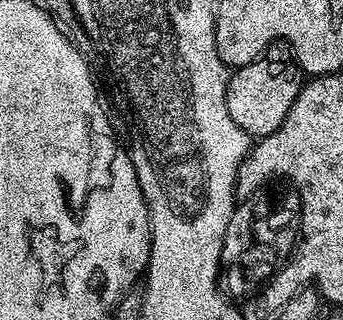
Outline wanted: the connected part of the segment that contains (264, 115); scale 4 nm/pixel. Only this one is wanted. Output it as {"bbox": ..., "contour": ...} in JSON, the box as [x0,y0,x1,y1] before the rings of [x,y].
{"bbox":[227,57,305,137],"contour":[[[260,57],[246,63],[244,67],[234,68],[227,81],[227,104],[229,117],[245,129],[252,137],[262,137],[273,133],[285,121],[285,113],[297,101],[297,93],[303,88],[305,76],[298,63],[287,59],[267,59]]]}

